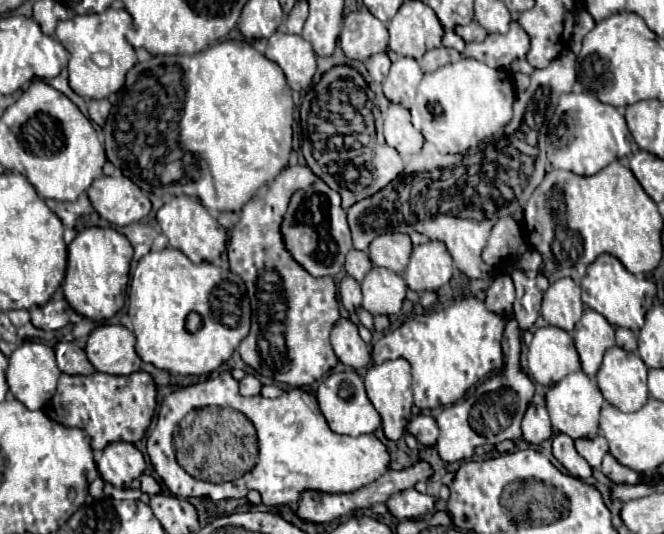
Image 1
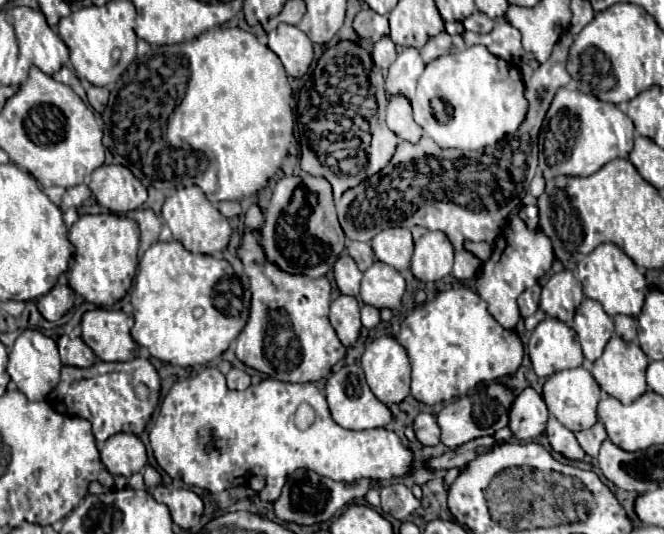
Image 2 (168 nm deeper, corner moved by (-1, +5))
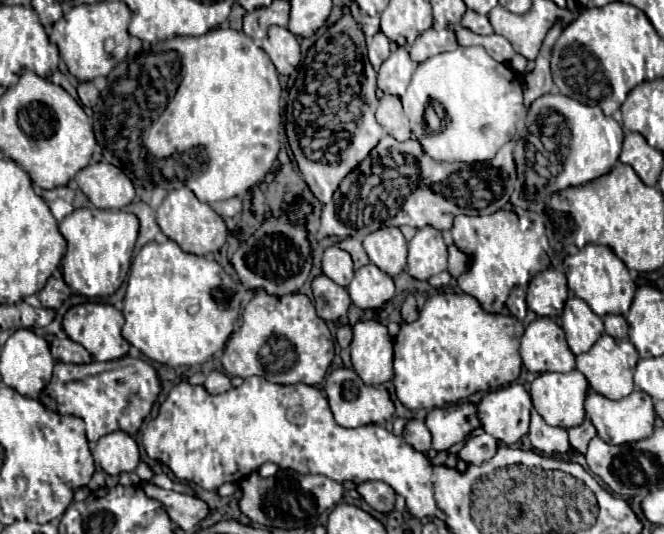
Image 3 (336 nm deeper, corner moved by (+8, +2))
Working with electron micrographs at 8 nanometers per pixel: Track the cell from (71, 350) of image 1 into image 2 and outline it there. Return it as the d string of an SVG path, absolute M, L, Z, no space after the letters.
M63 335L63 337L59 337L57 347L59 347L59 355L61 355L63 365L85 369L95 363L95 353L79 337L69 339L67 335Z

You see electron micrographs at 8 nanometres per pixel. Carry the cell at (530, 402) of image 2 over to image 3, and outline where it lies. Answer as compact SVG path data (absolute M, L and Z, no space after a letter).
M510 384L488 392L478 402L478 420L482 420L484 432L510 446L528 434L530 410L532 400L524 386Z

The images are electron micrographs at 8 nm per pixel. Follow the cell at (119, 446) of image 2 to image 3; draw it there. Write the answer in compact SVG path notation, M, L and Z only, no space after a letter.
M112 432L102 436L94 448L94 460L104 472L118 476L120 472L130 472L140 462L138 444L126 432Z

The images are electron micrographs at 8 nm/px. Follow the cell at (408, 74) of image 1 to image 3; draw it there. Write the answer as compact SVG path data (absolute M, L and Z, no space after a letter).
M398 48L388 56L388 60L384 60L382 68L378 70L378 88L384 94L404 96L414 70L416 64L410 60L408 52L404 48Z

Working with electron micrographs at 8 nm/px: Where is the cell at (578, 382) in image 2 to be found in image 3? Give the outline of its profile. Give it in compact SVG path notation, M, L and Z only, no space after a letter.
M544 372L538 374L530 386L530 396L532 396L532 404L538 410L538 414L544 418L546 424L550 426L560 426L560 428L572 428L578 426L584 420L584 398L588 392L588 380L578 372Z

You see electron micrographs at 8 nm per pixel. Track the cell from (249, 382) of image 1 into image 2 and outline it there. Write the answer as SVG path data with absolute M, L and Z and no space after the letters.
M231 369L227 375L227 385L229 385L229 389L245 391L251 385L251 377L241 369Z

